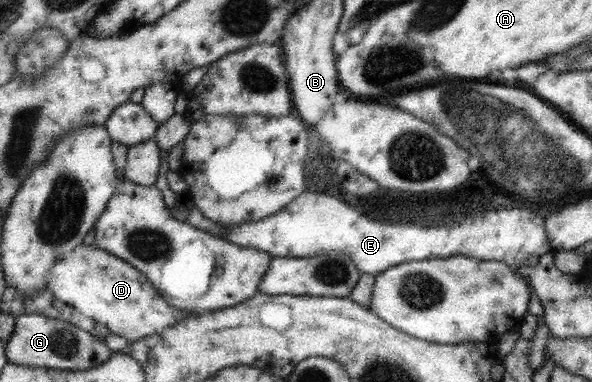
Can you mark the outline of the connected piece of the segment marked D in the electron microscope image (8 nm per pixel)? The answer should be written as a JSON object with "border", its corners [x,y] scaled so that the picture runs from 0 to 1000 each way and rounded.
{"border":[[[160,634],[152,644],[137,636],[125,657],[96,678],[96,686],[83,699],[78,741],[78,759],[90,767],[98,788],[115,796],[142,825],[157,832],[159,840],[177,851],[184,872],[208,877],[226,893],[272,872],[280,859],[296,851],[297,840],[307,840],[313,827],[318,827],[311,812],[297,809],[280,793],[238,709],[208,678],[169,652]]]}

